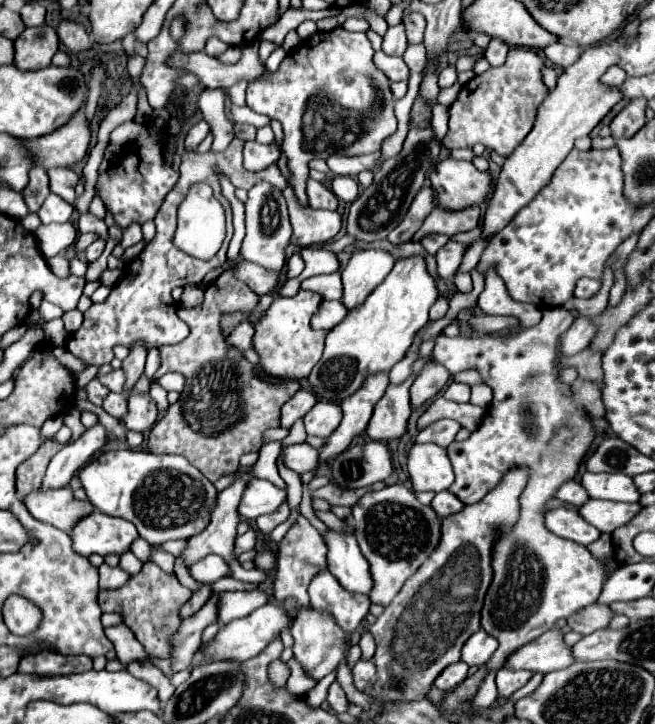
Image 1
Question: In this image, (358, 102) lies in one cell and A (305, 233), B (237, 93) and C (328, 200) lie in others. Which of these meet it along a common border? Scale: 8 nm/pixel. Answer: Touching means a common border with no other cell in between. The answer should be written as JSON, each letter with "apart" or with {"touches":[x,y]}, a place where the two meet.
{"A":{"touches":[295,194]},"B":{"touches":[245,93]},"C":{"touches":[305,189]}}

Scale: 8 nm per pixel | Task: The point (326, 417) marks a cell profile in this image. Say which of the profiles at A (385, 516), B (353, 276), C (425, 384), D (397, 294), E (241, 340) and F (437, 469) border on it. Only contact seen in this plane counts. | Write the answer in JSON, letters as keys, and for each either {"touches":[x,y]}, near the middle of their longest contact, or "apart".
{"A":"apart","B":"apart","C":"apart","D":{"touches":[329,400]},"E":"apart","F":"apart"}

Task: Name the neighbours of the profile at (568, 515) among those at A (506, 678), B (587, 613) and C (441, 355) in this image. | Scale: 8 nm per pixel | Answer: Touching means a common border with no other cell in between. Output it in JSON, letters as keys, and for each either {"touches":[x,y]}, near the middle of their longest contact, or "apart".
{"A":"apart","B":"apart","C":{"touches":[560,536]}}

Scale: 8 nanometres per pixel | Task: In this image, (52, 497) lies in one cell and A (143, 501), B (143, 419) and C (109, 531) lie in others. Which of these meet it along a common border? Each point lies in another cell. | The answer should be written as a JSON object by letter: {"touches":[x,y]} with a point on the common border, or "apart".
{"A":{"touches":[92,503]},"B":"apart","C":{"touches":[81,519]}}

